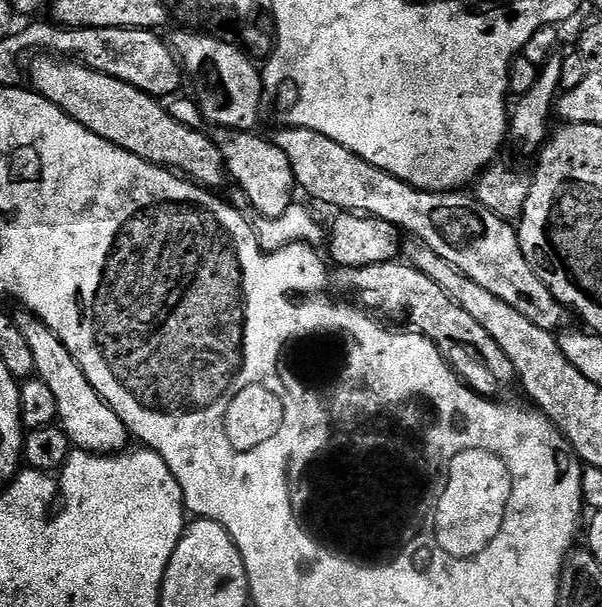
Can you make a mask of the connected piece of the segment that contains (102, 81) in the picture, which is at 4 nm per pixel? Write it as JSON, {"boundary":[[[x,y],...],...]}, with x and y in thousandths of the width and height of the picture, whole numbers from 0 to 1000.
{"boundary":[[[63,89],[58,91],[55,97],[48,100],[48,104],[50,102],[50,119],[47,112],[48,143],[55,147],[55,150],[65,152],[73,161],[80,161],[93,175],[100,175],[100,181],[106,181],[106,188],[113,188],[126,201],[133,201],[133,208],[140,208],[146,214],[153,214],[153,221],[159,221],[166,227],[173,227],[179,234],[186,234],[193,241],[199,241],[206,247],[213,247],[213,254],[226,254],[226,260],[243,264],[249,270],[264,270],[269,277],[279,277],[284,283],[297,285],[321,297],[324,303],[336,305],[337,310],[362,313],[367,311],[365,306],[369,301],[377,301],[379,285],[375,282],[375,269],[372,267],[372,260],[365,254],[365,247],[355,237],[354,229],[350,229],[347,222],[341,224],[341,221],[336,219],[336,214],[331,214],[329,211],[314,211],[312,208],[306,208],[299,201],[292,201],[292,194],[286,194],[281,176],[277,176],[277,173],[271,170],[267,163],[248,158],[239,148],[233,148],[226,142],[219,142],[213,135],[206,135],[199,129],[186,129],[184,125],[181,125],[179,122],[173,122],[171,119],[161,119],[159,115],[153,115],[151,112],[141,112],[138,105],[118,102],[115,97],[110,96],[91,96],[88,91],[83,89]]]}

